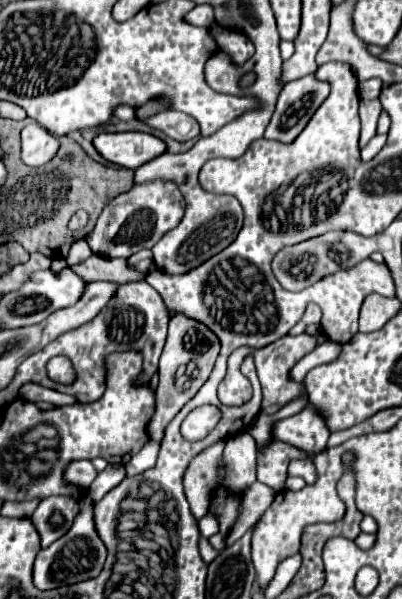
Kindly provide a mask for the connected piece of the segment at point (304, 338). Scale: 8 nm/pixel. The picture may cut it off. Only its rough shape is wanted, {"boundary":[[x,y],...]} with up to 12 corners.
{"boundary":[[283,336],[251,350],[263,386],[261,412],[275,414],[303,392],[289,378],[317,336]]}

